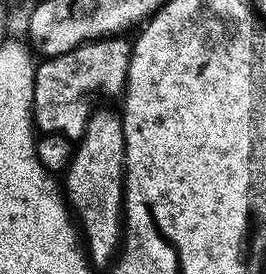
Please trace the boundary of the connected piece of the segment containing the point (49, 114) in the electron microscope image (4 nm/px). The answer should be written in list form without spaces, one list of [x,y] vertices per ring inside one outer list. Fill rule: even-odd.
[[[124,37],[93,39],[70,53],[45,58],[36,68],[32,117],[43,134],[58,133],[78,141],[84,136],[86,121],[97,106],[96,94],[100,87],[108,95],[119,96],[128,80],[129,40]]]

